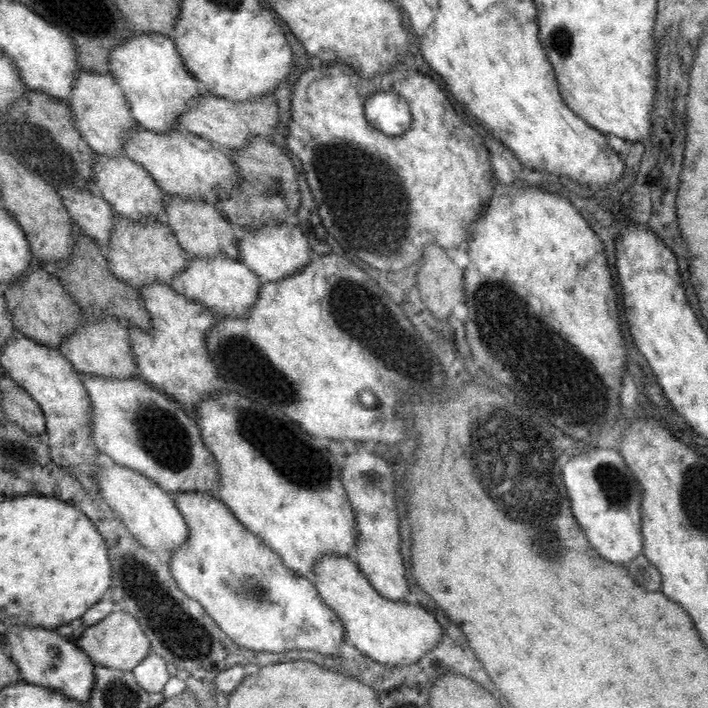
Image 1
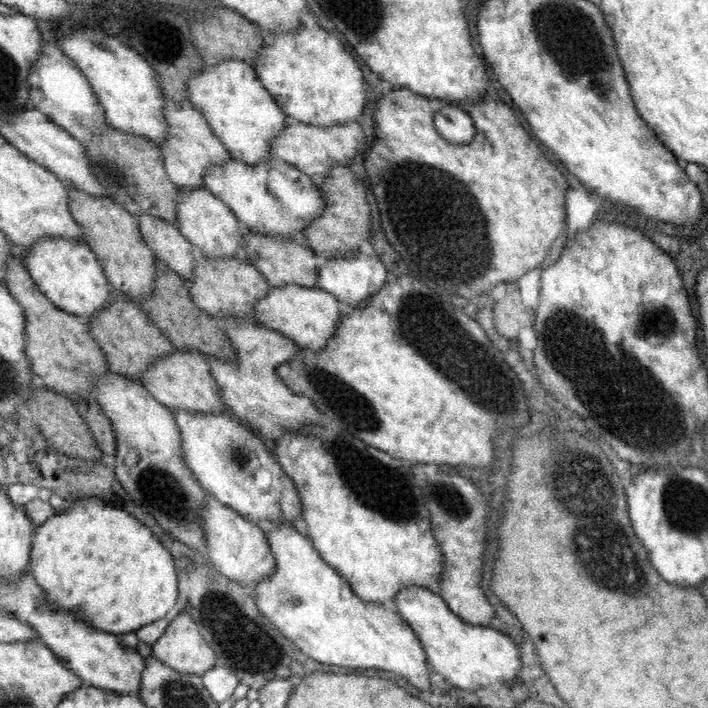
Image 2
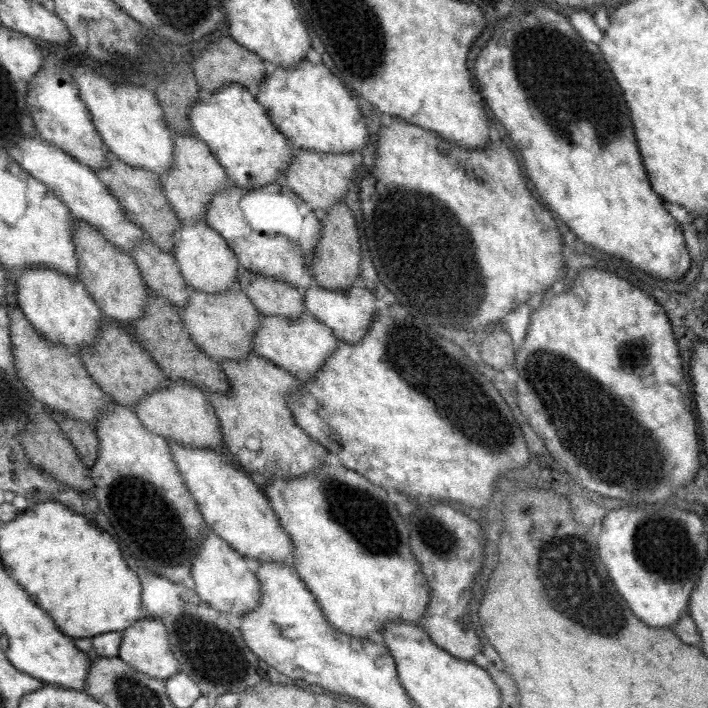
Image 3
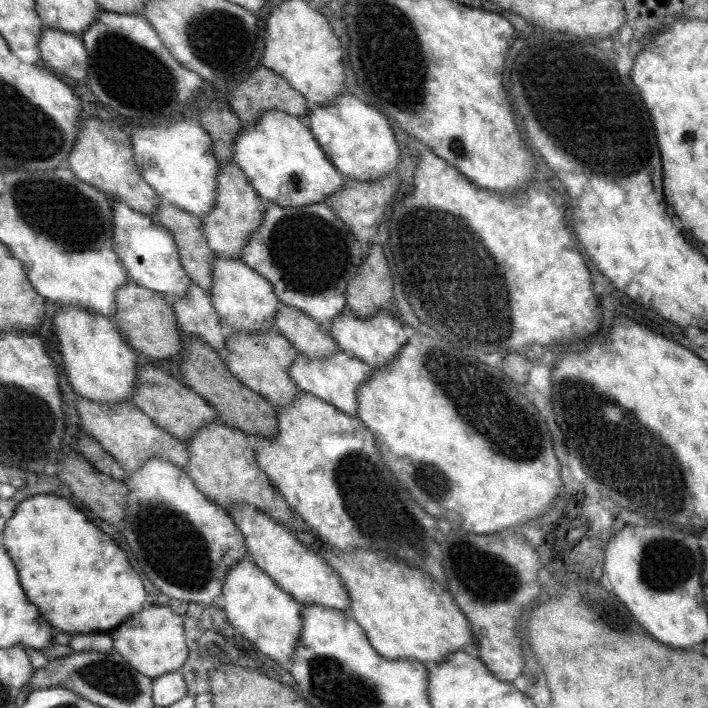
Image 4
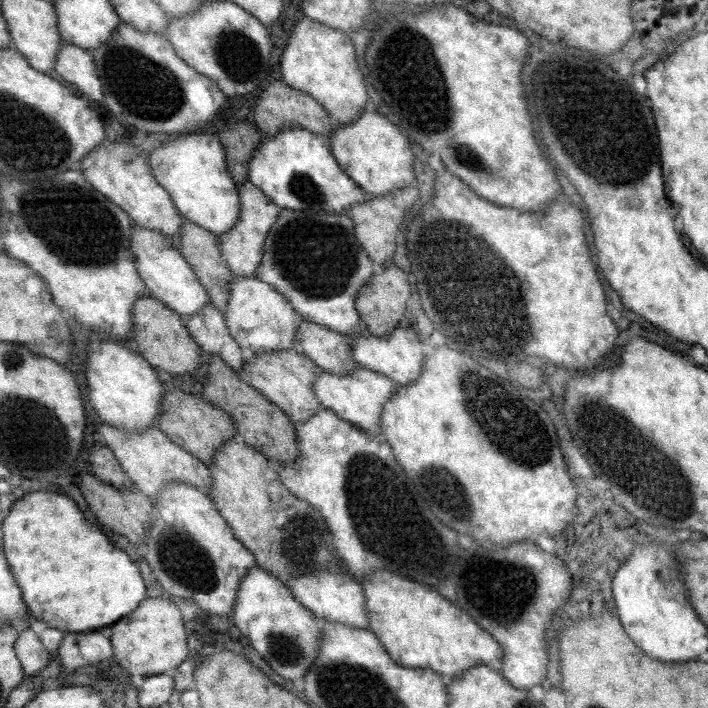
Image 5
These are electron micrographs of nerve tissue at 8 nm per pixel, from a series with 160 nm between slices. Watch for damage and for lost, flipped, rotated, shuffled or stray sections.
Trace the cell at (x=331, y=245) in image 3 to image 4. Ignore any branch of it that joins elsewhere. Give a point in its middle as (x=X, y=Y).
(x=373, y=288)

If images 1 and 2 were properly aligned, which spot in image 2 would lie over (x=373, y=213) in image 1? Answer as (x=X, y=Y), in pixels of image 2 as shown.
(x=434, y=226)

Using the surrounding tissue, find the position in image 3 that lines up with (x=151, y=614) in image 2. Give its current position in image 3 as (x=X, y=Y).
(x=113, y=623)

